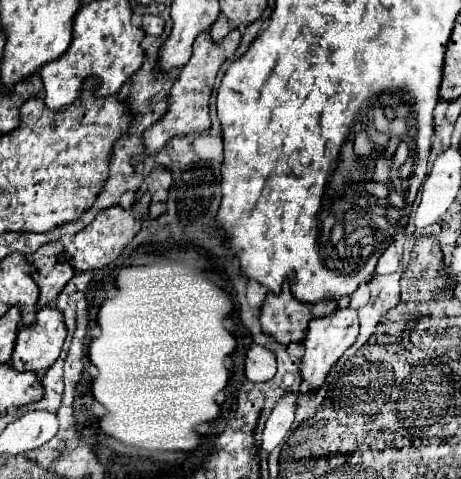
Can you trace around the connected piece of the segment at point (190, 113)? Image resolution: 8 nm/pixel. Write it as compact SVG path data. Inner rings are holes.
M233 30L229 32L221 44L215 44L211 42L209 34L203 32L195 38L193 42L193 54L191 54L191 60L187 66L183 66L183 70L179 72L173 88L171 88L171 94L167 98L167 110L165 114L153 124L149 126L149 130L143 132L143 144L145 144L145 154L147 156L155 156L157 152L161 152L161 148L173 138L173 136L187 136L187 134L201 134L205 130L209 130L211 126L211 120L209 120L209 96L211 96L211 90L213 90L213 82L215 82L215 76L221 68L221 64L231 58L239 46L239 40L241 40L241 32L239 30Z

